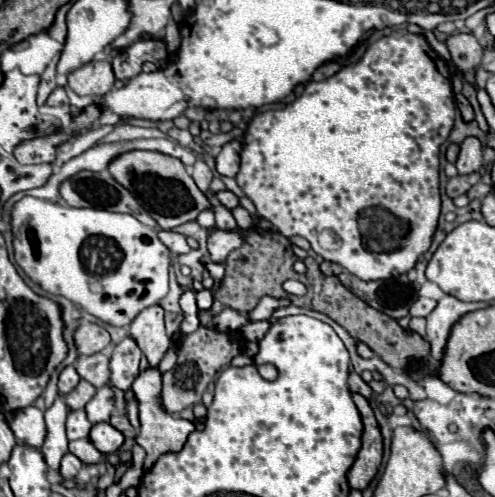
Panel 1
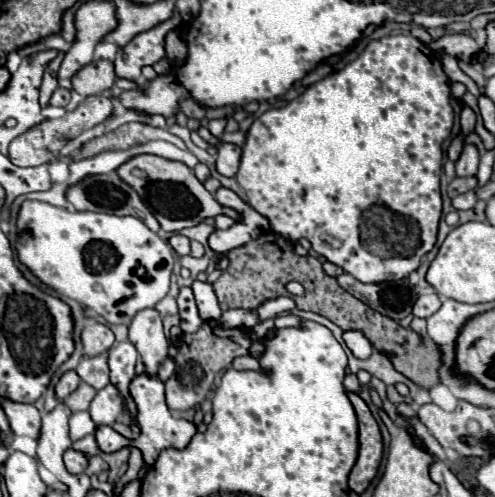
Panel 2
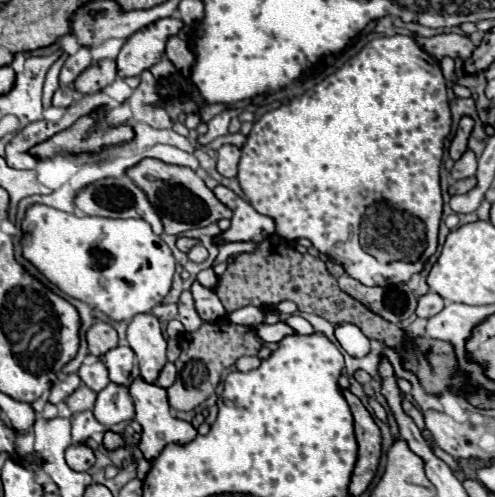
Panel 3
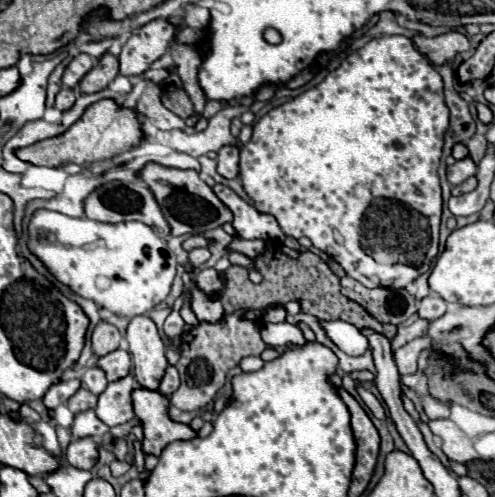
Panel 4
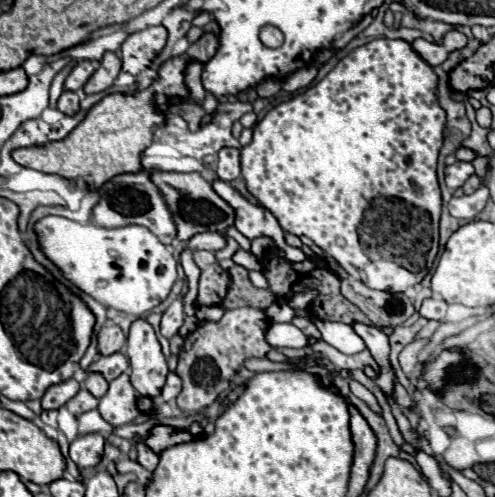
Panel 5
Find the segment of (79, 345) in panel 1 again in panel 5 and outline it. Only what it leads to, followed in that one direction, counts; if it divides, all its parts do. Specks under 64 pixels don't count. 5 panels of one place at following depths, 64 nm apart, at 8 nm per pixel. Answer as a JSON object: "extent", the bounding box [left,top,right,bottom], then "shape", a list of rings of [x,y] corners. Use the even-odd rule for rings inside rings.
{"extent":[98,322,126,356],"shape":[[[108,322],[98,332],[98,352],[102,356],[108,356],[112,352],[120,352],[124,342],[126,342],[126,336],[124,336],[124,332],[116,324]]]}

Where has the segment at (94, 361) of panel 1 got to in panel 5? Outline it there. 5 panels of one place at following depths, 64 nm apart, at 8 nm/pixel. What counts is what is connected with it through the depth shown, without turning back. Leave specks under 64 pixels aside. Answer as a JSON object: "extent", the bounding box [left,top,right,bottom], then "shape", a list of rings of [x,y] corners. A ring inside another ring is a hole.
{"extent":[84,372,108,398],"shape":[[[88,372],[86,380],[84,380],[84,386],[86,386],[88,392],[94,394],[96,398],[102,398],[104,392],[108,390],[108,382],[106,382],[106,378],[104,378],[100,372]]]}

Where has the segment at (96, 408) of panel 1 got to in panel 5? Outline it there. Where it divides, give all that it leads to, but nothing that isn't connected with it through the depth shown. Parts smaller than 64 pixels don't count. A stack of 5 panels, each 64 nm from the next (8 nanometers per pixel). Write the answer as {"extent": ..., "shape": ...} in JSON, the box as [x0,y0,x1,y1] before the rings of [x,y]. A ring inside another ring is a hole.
{"extent":[98,374,140,426],"shape":[[[128,374],[110,382],[108,392],[100,398],[98,412],[112,426],[128,424],[140,414],[136,408],[136,390],[130,384]]]}

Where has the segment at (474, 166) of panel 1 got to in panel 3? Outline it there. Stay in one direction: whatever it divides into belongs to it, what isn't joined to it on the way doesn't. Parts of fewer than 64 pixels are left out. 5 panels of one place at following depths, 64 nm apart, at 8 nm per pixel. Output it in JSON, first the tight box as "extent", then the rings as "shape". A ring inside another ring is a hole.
{"extent":[452,150,476,180],"shape":[[[466,150],[462,154],[462,158],[454,164],[454,170],[452,170],[452,176],[458,180],[458,178],[468,178],[468,176],[474,176],[476,174],[476,154],[472,150]]]}

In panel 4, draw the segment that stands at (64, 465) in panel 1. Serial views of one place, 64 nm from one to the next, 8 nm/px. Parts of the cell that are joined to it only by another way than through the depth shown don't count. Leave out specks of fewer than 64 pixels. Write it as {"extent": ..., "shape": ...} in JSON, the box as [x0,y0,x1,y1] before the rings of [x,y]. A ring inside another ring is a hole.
{"extent":[66,438,98,470],"shape":[[[82,438],[70,442],[66,448],[66,460],[70,466],[80,470],[90,470],[98,460],[98,446],[92,438]]]}

